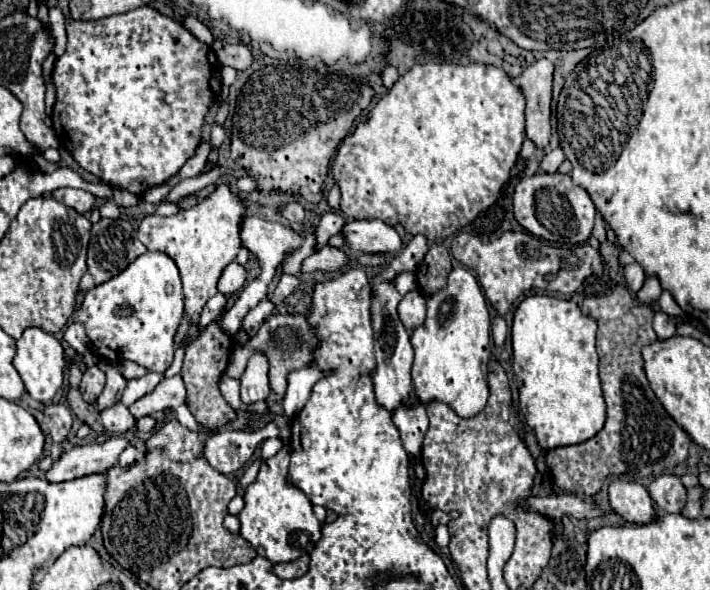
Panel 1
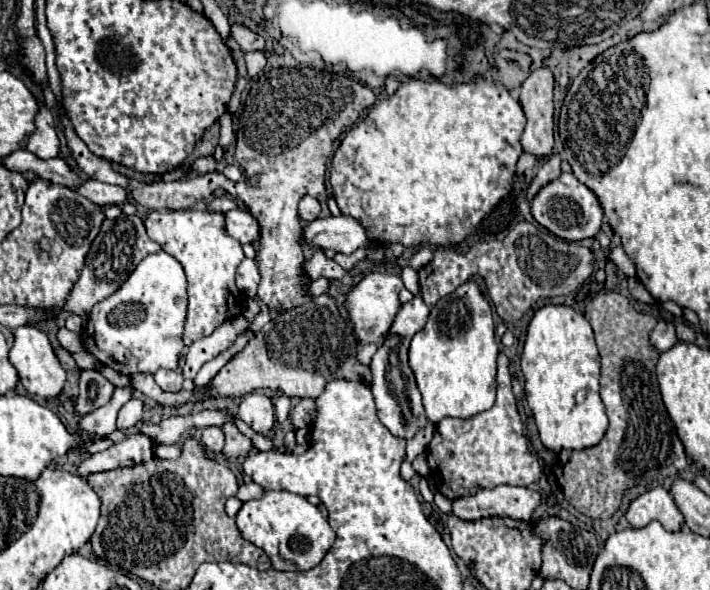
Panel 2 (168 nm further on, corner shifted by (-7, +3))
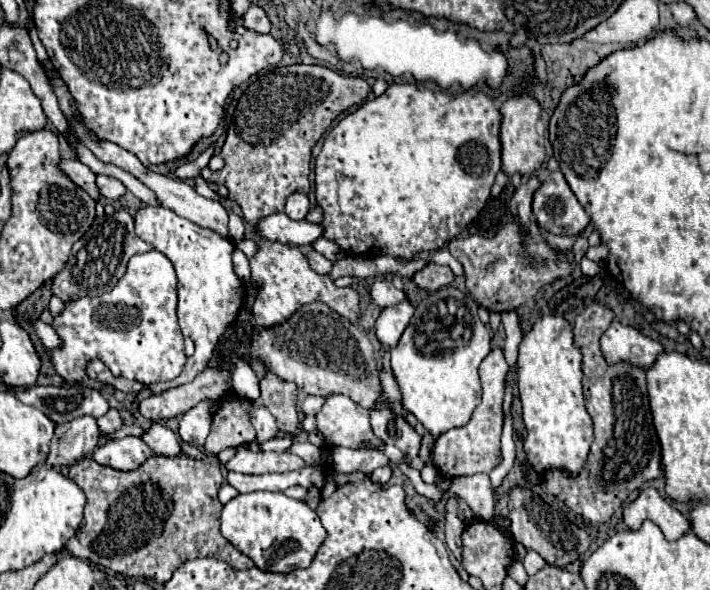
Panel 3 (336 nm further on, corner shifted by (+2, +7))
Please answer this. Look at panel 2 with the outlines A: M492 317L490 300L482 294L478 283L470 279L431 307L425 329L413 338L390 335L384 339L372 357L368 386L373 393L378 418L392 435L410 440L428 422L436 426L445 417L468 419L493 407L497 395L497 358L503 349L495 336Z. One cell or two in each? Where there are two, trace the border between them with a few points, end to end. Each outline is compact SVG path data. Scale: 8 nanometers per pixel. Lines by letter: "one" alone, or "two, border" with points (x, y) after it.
A: two, border (410, 339), (409, 367), (421, 394), (421, 403), (428, 421)

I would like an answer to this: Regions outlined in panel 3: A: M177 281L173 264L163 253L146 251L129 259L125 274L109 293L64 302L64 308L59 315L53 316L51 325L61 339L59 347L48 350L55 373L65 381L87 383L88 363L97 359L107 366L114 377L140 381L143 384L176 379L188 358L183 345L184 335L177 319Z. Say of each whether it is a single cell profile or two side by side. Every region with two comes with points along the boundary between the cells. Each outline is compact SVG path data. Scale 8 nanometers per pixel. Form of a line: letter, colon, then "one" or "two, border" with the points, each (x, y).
A: one

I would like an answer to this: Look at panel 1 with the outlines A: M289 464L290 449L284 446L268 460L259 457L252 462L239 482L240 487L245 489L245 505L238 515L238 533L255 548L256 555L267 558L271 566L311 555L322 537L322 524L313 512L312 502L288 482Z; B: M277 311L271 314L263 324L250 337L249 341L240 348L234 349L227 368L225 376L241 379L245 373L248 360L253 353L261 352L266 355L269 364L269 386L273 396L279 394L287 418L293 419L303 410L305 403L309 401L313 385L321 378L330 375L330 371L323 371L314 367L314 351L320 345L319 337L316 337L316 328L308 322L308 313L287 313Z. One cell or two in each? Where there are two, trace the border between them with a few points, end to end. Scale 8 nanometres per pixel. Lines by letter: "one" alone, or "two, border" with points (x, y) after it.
A: two, border (264, 460), (258, 469), (256, 478), (245, 489)
B: two, border (313, 367), (303, 367), (292, 371), (286, 377), (285, 393), (280, 399)

